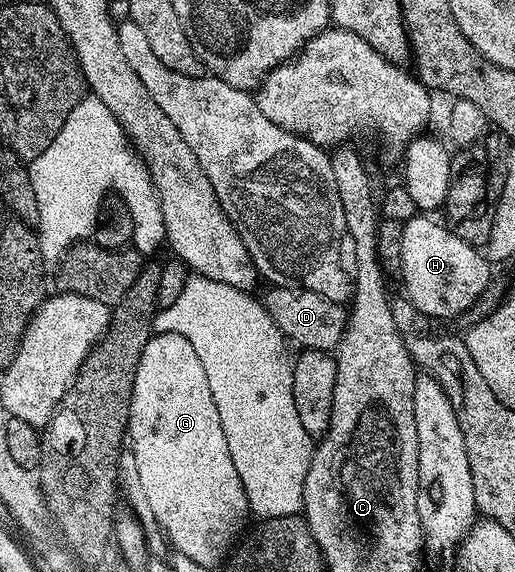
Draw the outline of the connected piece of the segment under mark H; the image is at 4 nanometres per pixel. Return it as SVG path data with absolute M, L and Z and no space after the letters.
M417 214L403 225L401 277L407 287L406 299L424 317L436 316L439 320L462 317L488 291L492 265L476 245L457 238L447 229L446 223L430 220L427 216L430 215Z

